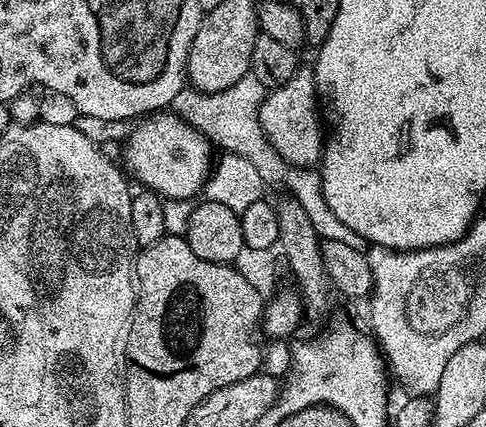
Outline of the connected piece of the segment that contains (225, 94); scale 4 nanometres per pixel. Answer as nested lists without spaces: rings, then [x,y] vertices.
[[[250,74],[239,78],[239,82],[235,82],[233,86],[227,86],[227,90],[222,92],[186,91],[176,101],[175,112],[182,120],[189,121],[197,131],[202,132],[212,145],[218,149],[221,147],[222,153],[247,158],[255,166],[255,170],[259,170],[262,185],[269,187],[270,184],[273,188],[286,188],[284,191],[295,197],[299,206],[303,206],[303,210],[307,212],[307,218],[311,218],[311,226],[315,226],[322,240],[343,242],[344,245],[364,253],[367,241],[359,234],[355,234],[351,226],[339,222],[339,218],[335,218],[334,212],[331,211],[331,206],[327,206],[327,198],[323,198],[321,189],[320,171],[294,168],[277,153],[275,146],[271,146],[261,125],[261,104],[265,101],[266,95],[265,84]]]

